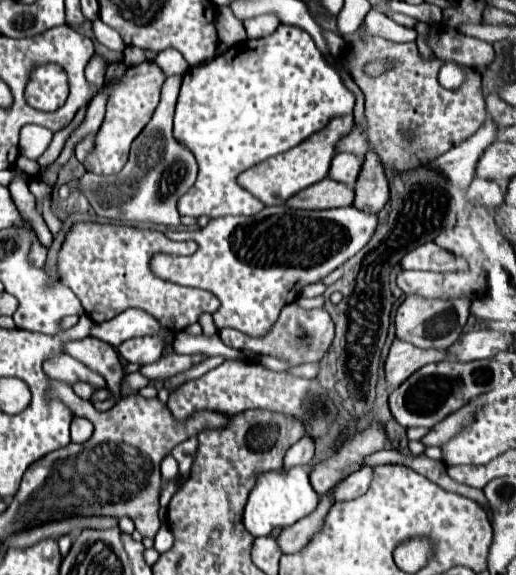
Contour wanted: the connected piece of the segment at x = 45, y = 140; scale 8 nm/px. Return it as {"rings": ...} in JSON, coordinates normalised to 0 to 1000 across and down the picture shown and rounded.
{"rings":[[[47,219],[39,228],[39,268],[58,278],[74,278],[85,268],[85,257],[97,250],[101,237],[105,233],[81,219]]]}

